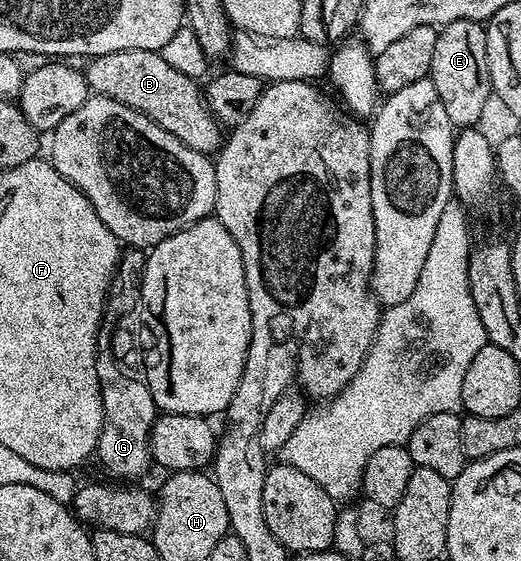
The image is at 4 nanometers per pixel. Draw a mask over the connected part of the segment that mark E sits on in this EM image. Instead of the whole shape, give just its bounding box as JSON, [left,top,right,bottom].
[428,21,491,129]

